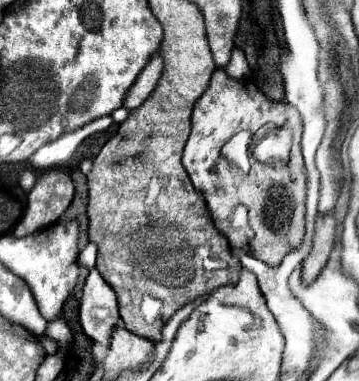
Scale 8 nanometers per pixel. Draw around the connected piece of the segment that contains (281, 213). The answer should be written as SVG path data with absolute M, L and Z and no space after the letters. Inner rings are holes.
M217 68L211 76L211 82L207 86L207 90L203 92L203 96L195 102L195 108L193 108L193 116L191 116L191 134L189 134L189 140L185 144L185 150L183 150L183 166L193 182L193 186L197 190L203 190L203 196L205 196L205 202L209 206L209 212L211 212L211 218L215 222L215 226L229 238L229 244L231 248L239 248L239 250L245 250L247 254L253 254L255 258L267 262L269 266L277 266L281 262L281 258L301 242L303 238L303 232L305 232L305 172L303 172L303 158L301 158L301 148L299 148L299 140L301 140L301 132L303 132L303 126L301 126L301 116L299 112L287 104L287 102L273 102L269 100L251 80L243 82L243 80L235 80L235 78L229 78L225 74L225 70ZM267 122L275 122L277 126L287 126L293 130L293 146L291 146L291 152L289 152L289 158L285 164L279 164L279 166L267 166L267 164L261 164L261 162L251 162L251 172L245 174L243 170L235 168L233 164L229 164L229 160L221 154L221 146L237 132L257 132L261 126L265 126ZM237 206L245 206L247 212L249 212L249 228L253 232L253 236L249 238L245 230L241 228L233 228L231 220L233 220L233 210Z

